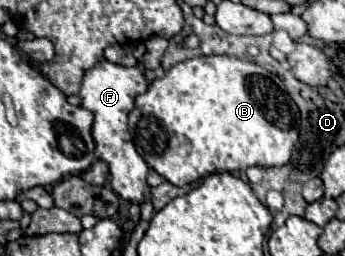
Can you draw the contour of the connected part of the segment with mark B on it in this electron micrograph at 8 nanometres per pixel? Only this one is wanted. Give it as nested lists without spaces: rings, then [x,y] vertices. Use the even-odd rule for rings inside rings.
[[[199,56],[199,58],[175,64],[171,70],[165,72],[163,78],[153,80],[145,94],[135,98],[135,108],[133,108],[131,116],[129,116],[129,130],[133,134],[133,142],[135,142],[137,152],[143,156],[143,160],[153,170],[157,170],[163,178],[167,178],[175,186],[185,186],[185,184],[189,184],[193,180],[205,178],[205,176],[215,174],[215,172],[247,170],[249,166],[283,166],[283,164],[289,162],[291,150],[293,150],[293,146],[295,146],[295,142],[299,138],[297,126],[299,126],[299,110],[297,110],[295,102],[289,98],[289,94],[285,94],[283,82],[279,80],[279,76],[275,76],[273,72],[269,72],[263,66],[257,66],[253,62],[247,62],[247,60],[241,60],[241,58],[233,58],[233,56]]]

